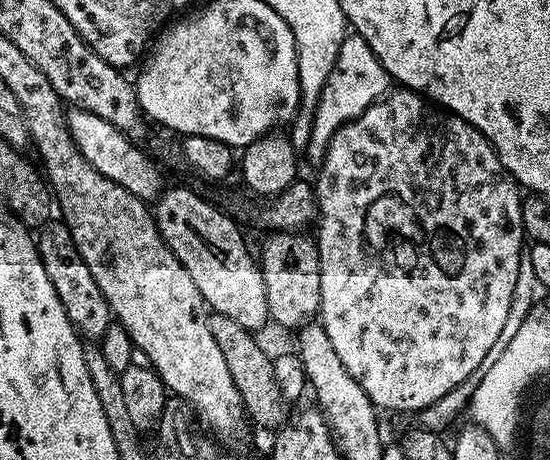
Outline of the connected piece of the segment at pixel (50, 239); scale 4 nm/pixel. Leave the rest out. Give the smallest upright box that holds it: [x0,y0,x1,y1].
[37,220,113,340]

